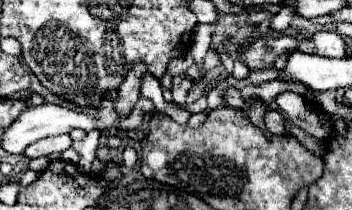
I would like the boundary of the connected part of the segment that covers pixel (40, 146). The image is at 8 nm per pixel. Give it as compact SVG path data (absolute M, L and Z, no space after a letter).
M67 134L63 136L51 136L51 138L45 138L45 140L39 140L31 146L27 146L27 150L23 152L23 156L27 158L39 158L39 156L49 156L49 154L55 154L55 152L63 152L71 146L71 138Z

